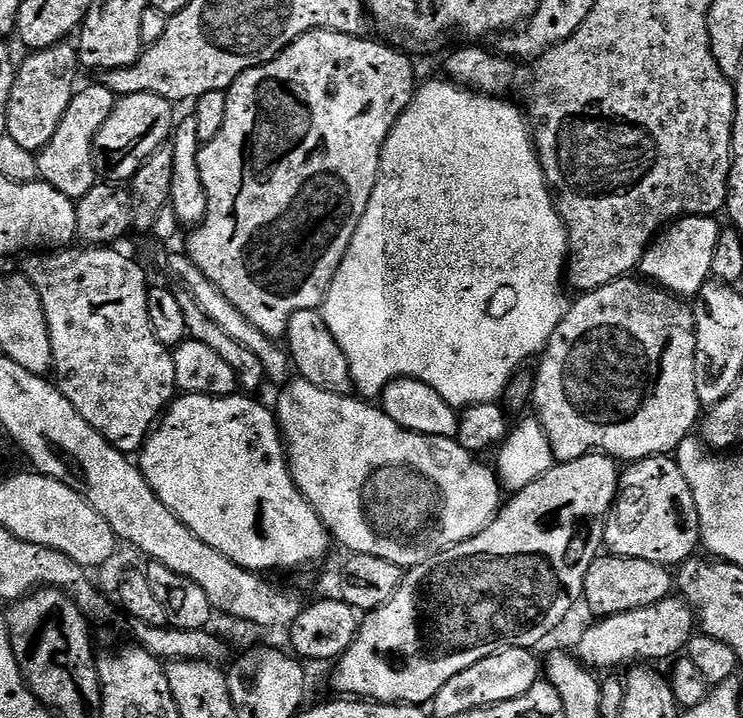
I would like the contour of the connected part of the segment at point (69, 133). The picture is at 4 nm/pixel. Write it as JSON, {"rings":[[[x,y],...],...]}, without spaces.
{"rings":[[[96,82],[89,88],[81,87],[73,96],[70,106],[66,106],[66,114],[62,114],[58,130],[54,130],[54,136],[50,138],[48,145],[37,155],[39,179],[54,186],[58,194],[66,194],[66,198],[70,198],[73,202],[90,194],[90,190],[98,182],[92,161],[94,138],[98,130],[102,130],[102,122],[110,118],[117,99],[103,82]]]}

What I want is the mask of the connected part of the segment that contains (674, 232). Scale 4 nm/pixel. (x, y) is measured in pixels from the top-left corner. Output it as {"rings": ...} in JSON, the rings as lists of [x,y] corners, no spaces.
{"rings":[[[681,216],[669,224],[644,252],[644,257],[640,259],[639,275],[645,281],[681,298],[695,297],[712,276],[714,246],[718,246],[722,231],[722,224],[718,221],[719,219],[710,216]]]}

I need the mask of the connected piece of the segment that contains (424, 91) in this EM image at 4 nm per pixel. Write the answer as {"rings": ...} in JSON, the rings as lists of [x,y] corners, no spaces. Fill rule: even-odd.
{"rings":[[[447,78],[439,79],[440,80],[432,80],[429,84],[421,83],[419,87],[417,87],[416,95],[413,96],[411,102],[408,103],[408,108],[400,115],[398,122],[390,130],[390,134],[382,146],[380,169],[378,170],[378,178],[374,186],[374,194],[370,194],[370,202],[366,206],[366,214],[362,214],[362,218],[358,222],[358,230],[354,230],[354,238],[350,242],[350,246],[346,250],[346,254],[342,258],[338,270],[334,274],[332,284],[328,288],[328,293],[324,295],[322,311],[324,313],[324,324],[330,330],[330,334],[334,334],[336,344],[342,350],[342,354],[350,366],[353,389],[355,389],[361,397],[379,397],[381,390],[392,380],[397,380],[398,378],[414,378],[418,382],[426,382],[426,386],[438,390],[438,394],[442,394],[444,401],[451,404],[453,408],[463,410],[471,406],[471,404],[490,404],[499,401],[501,397],[503,397],[505,390],[508,389],[508,383],[511,382],[512,377],[516,375],[518,370],[523,369],[525,365],[527,365],[524,363],[526,363],[531,356],[536,358],[543,353],[549,338],[554,334],[554,330],[560,325],[562,318],[568,312],[570,296],[567,296],[569,293],[562,287],[562,281],[566,276],[566,261],[568,259],[568,232],[564,229],[562,218],[556,213],[556,203],[552,201],[552,193],[548,191],[548,183],[544,177],[540,160],[536,156],[530,125],[525,113],[521,111],[517,105],[516,109],[515,106],[511,104],[511,99],[485,96],[481,93],[461,88],[459,84],[453,84],[452,81]]]}

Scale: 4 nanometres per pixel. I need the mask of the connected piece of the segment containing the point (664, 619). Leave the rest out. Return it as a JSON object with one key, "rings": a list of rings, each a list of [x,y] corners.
{"rings":[[[669,598],[652,606],[603,617],[592,623],[596,624],[590,625],[577,638],[574,649],[576,659],[588,670],[623,669],[637,662],[656,662],[652,660],[671,661],[687,649],[688,641],[694,635],[694,613],[680,598]]]}

